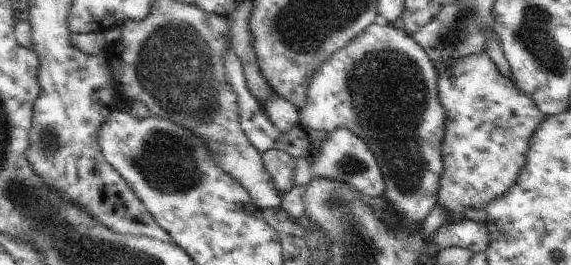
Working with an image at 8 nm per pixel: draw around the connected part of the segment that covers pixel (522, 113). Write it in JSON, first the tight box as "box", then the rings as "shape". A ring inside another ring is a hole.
{"box":[436,51,549,226],"shape":[[[487,51],[462,57],[461,60],[451,60],[444,70],[438,71],[437,89],[446,113],[446,132],[442,141],[444,166],[436,203],[446,209],[445,223],[448,226],[467,219],[469,210],[484,210],[516,184],[527,163],[531,138],[549,116],[537,107],[531,96],[520,91],[512,77],[500,72]]]}

